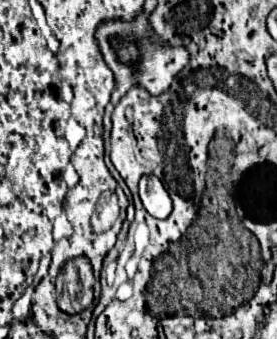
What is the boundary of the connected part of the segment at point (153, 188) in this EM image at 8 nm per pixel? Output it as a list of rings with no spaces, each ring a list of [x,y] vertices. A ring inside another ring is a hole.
[[[143,176],[139,180],[139,196],[141,196],[145,210],[153,218],[167,218],[173,210],[171,198],[157,176]]]

